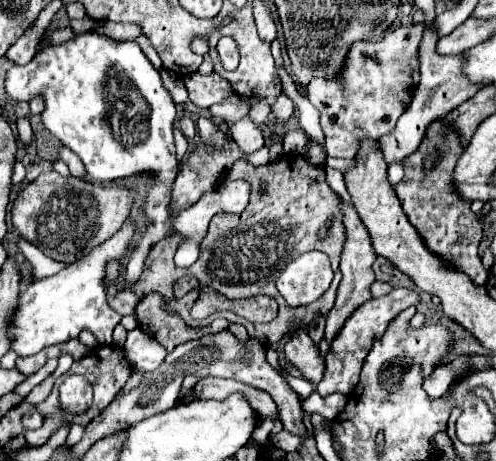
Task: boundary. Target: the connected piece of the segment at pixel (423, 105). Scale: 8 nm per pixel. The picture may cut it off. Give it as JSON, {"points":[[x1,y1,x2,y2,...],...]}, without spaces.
{"points":[[430,26,430,30,424,32,424,42,420,44,420,84,412,98,412,106,406,108,406,112,400,116,396,128,380,138,380,148,386,164,402,162,406,156,414,154,422,144,428,126,436,118,444,118,450,110,460,106,464,100,472,96,472,92,478,90,480,88,472,88,470,84,464,84,464,76,460,76,458,56,436,56,436,30]]}

